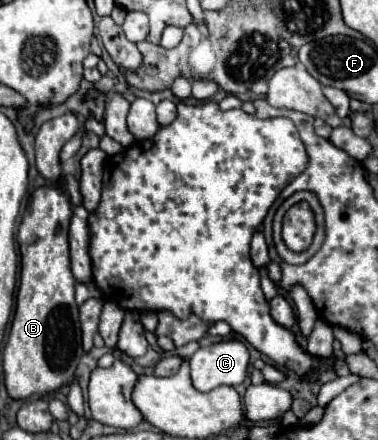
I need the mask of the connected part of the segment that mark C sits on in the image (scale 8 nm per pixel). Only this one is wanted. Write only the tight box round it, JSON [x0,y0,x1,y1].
[191,341,249,391]

